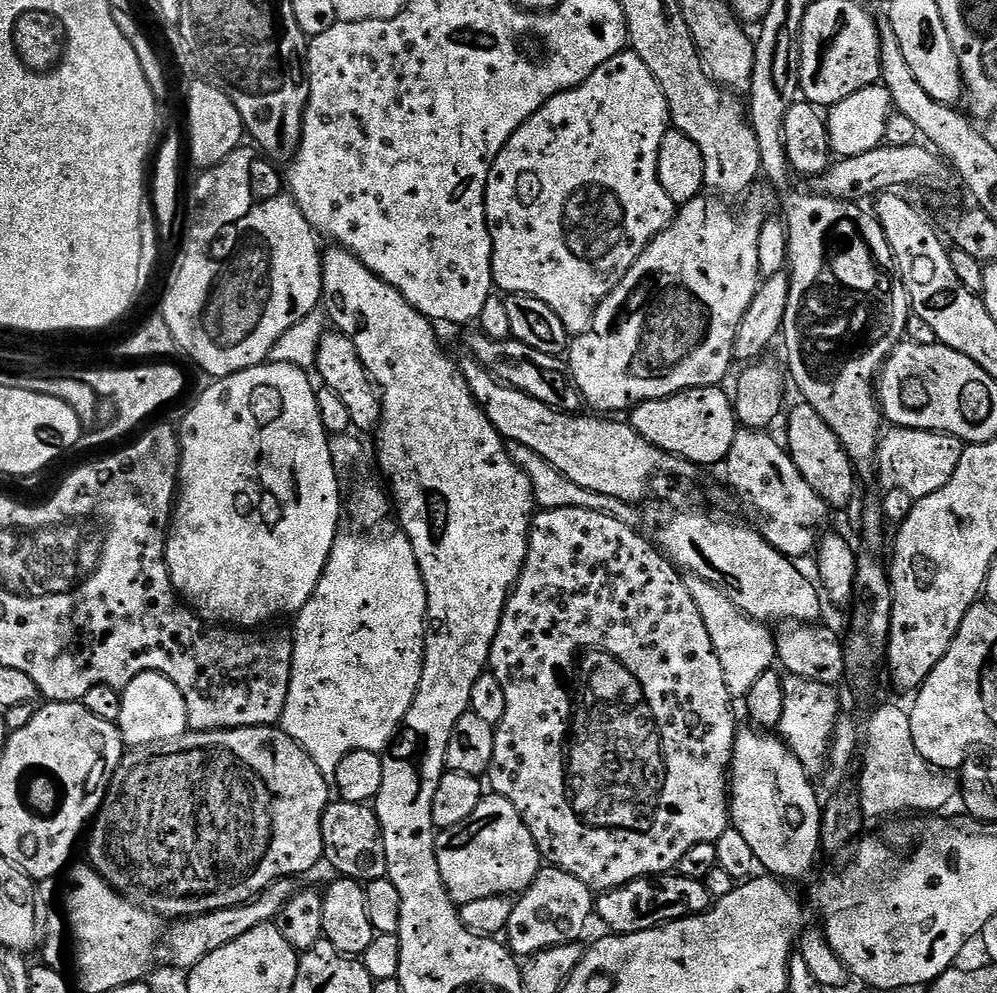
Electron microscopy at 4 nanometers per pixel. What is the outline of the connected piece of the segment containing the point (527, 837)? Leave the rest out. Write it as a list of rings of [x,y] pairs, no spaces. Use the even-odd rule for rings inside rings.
[[[495,794],[485,795],[466,822],[437,835],[436,857],[442,882],[458,906],[478,902],[478,898],[515,897],[532,885],[542,867],[540,851],[520,812],[509,800]]]

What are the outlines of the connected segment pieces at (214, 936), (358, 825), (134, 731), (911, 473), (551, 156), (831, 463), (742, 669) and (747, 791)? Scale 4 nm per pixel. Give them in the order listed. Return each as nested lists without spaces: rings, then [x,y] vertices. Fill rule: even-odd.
[[[292,878],[276,880],[266,890],[262,890],[253,900],[247,900],[245,904],[219,908],[213,912],[207,912],[201,916],[189,916],[175,921],[172,929],[165,931],[156,944],[157,965],[165,964],[168,968],[184,968],[191,970],[206,954],[214,954],[214,950],[222,950],[222,946],[230,946],[234,938],[242,938],[250,930],[254,930],[263,924],[271,924],[276,915],[290,902],[290,898],[298,891],[297,881]]]
[[[337,799],[324,809],[320,829],[324,860],[336,874],[361,882],[382,880],[387,877],[386,846],[382,842],[382,826],[376,817],[375,807]]]
[[[157,672],[138,674],[120,692],[120,713],[115,723],[129,749],[141,748],[159,740],[173,740],[189,731],[186,702],[178,686]]]
[[[892,426],[881,435],[877,443],[874,468],[877,473],[880,471],[880,480],[884,483],[885,489],[902,490],[907,496],[912,497],[913,501],[917,501],[926,494],[934,494],[934,490],[942,490],[942,486],[946,486],[946,482],[950,482],[954,470],[958,470],[958,462],[962,458],[965,447],[964,441],[945,432],[927,432],[921,428]]]
[[[631,50],[618,53],[610,62],[598,66],[594,74],[590,74],[577,88],[567,88],[554,98],[547,100],[537,112],[532,115],[520,129],[504,143],[504,149],[492,163],[492,169],[486,182],[484,205],[488,229],[492,239],[492,283],[501,293],[517,296],[533,296],[538,302],[546,302],[554,314],[558,314],[562,326],[566,326],[569,337],[575,338],[587,332],[592,325],[594,314],[598,306],[622,282],[622,278],[634,266],[634,262],[646,250],[646,246],[659,232],[671,226],[678,206],[662,190],[662,182],[658,182],[658,150],[662,146],[662,138],[670,131],[670,117],[668,103],[646,62],[638,58],[638,54]]]
[[[806,403],[797,404],[797,408],[788,416],[786,451],[792,457],[804,481],[812,487],[814,494],[818,494],[829,509],[844,508],[852,500],[852,491],[855,490],[858,479],[853,462],[846,454],[842,442],[834,434],[834,430],[830,430],[830,426],[822,422],[818,412]]]
[[[685,575],[684,585],[694,600],[694,606],[698,606],[698,614],[702,614],[702,622],[706,622],[706,634],[710,634],[714,654],[718,654],[728,693],[734,698],[744,698],[754,682],[777,663],[776,642],[773,633],[768,633],[769,625],[751,620],[734,606],[734,602],[730,602],[730,598],[726,598],[726,594],[722,594],[722,590],[718,590],[718,586],[710,586],[710,582],[702,578]]]
[[[741,727],[732,746],[730,765],[730,824],[754,850],[757,865],[785,882],[800,880],[821,851],[822,800],[816,797],[810,774],[779,735]]]

